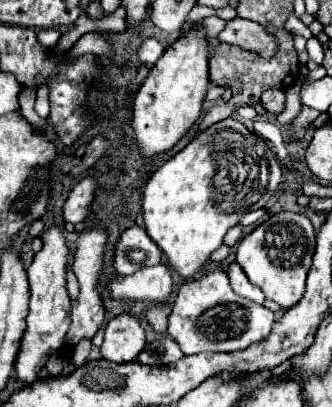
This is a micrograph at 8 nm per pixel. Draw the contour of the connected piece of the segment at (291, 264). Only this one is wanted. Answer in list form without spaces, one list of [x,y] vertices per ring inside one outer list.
[[[279,211],[261,225],[257,225],[251,233],[247,233],[239,241],[237,263],[247,273],[249,281],[257,285],[267,299],[279,303],[281,309],[289,309],[297,305],[303,295],[305,277],[311,267],[313,253],[315,253],[315,231],[311,221],[303,213]]]

